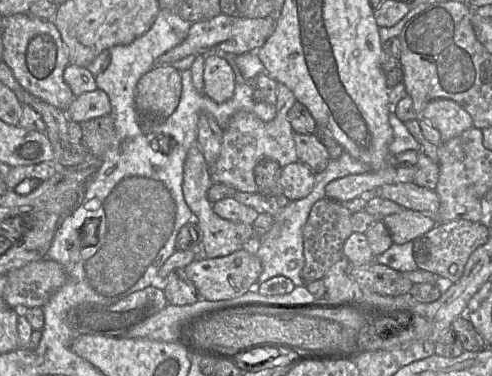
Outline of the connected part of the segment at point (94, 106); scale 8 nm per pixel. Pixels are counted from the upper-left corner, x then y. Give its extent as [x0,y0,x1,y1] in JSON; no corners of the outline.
[66,89,111,123]

